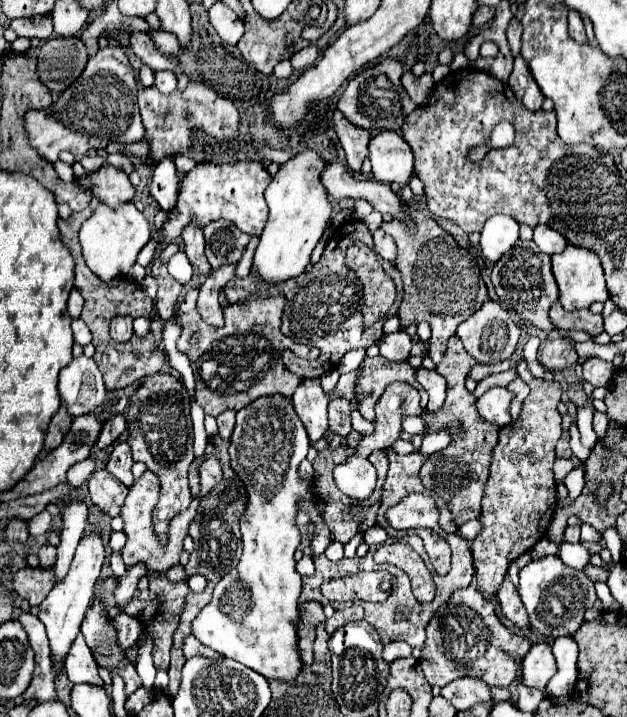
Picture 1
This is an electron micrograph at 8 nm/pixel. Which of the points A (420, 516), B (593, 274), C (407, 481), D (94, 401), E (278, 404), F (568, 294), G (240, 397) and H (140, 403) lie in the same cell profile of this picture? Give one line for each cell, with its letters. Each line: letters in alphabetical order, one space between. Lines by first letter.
A
B F
C
D
E
G
H

